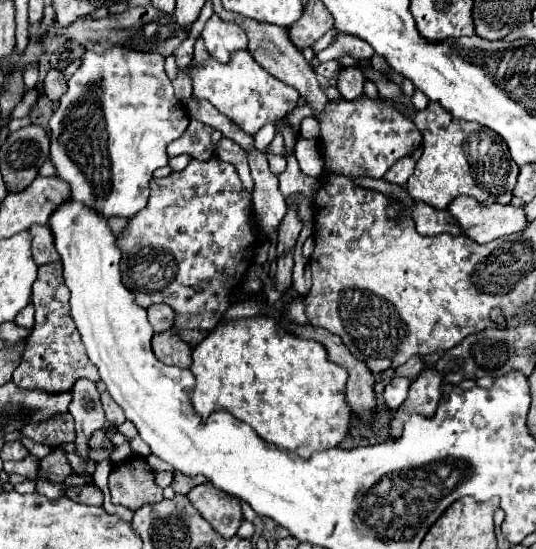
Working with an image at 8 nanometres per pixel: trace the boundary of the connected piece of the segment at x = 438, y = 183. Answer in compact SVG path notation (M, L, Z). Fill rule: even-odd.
M429 103L427 109L409 113L405 107L397 105L423 135L423 155L415 165L413 175L407 181L407 193L415 201L423 201L435 209L447 209L447 205L457 195L475 197L479 203L503 203L511 201L511 191L519 173L517 163L509 157L509 149L497 133L485 129L483 125L461 121L451 117L437 103Z

